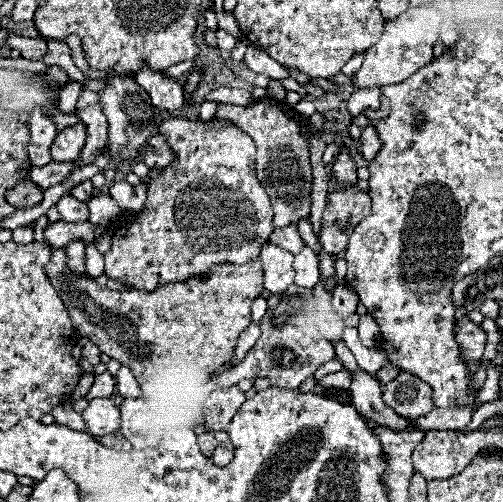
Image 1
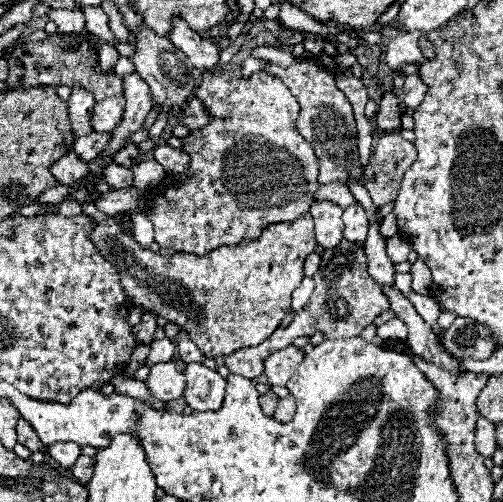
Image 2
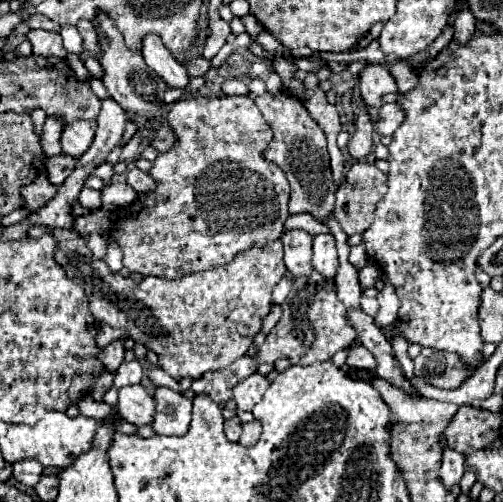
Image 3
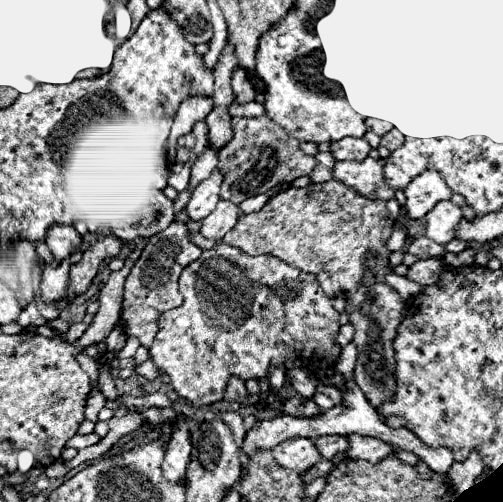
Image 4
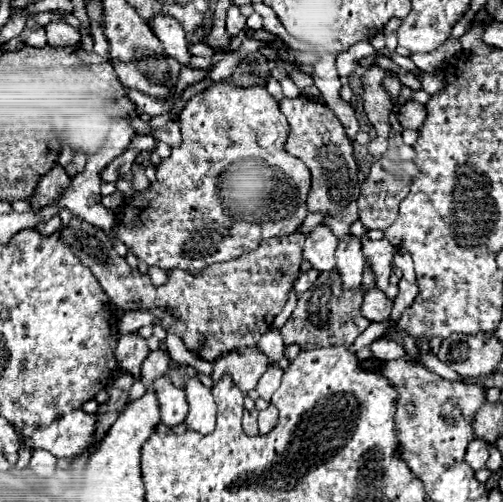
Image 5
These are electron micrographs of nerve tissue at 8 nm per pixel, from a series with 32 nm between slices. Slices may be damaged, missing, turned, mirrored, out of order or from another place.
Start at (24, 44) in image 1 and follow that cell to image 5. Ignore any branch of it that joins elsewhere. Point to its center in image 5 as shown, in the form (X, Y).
(60, 34)

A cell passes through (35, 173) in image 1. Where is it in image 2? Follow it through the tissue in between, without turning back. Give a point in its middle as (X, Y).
(87, 148)

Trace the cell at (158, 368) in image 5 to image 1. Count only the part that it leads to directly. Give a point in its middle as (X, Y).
(104, 385)

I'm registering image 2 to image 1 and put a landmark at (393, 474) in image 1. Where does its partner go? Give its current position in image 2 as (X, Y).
(456, 419)

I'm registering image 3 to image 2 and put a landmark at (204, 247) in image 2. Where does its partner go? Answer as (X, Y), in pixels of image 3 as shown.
(173, 270)

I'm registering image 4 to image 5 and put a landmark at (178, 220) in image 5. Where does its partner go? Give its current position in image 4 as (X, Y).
(284, 325)

